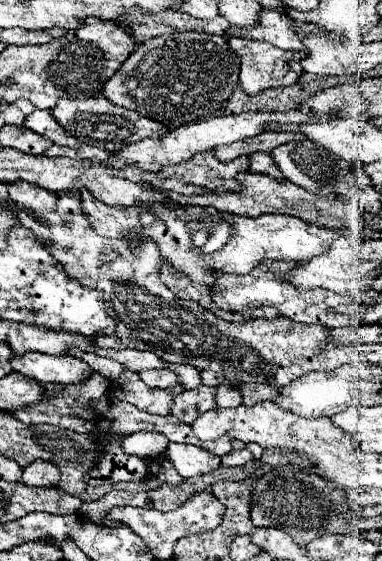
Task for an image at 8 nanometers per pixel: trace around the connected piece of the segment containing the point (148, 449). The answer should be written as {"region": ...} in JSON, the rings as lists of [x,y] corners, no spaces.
{"region":[[[139,431],[121,441],[123,451],[129,455],[137,457],[151,457],[155,453],[165,453],[167,451],[167,439],[161,433],[149,433],[149,431]]]}

